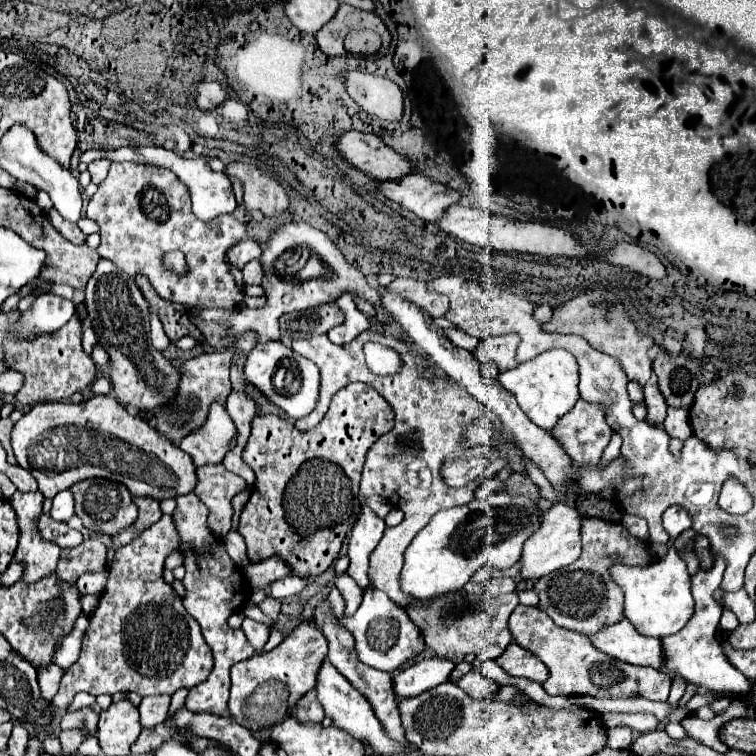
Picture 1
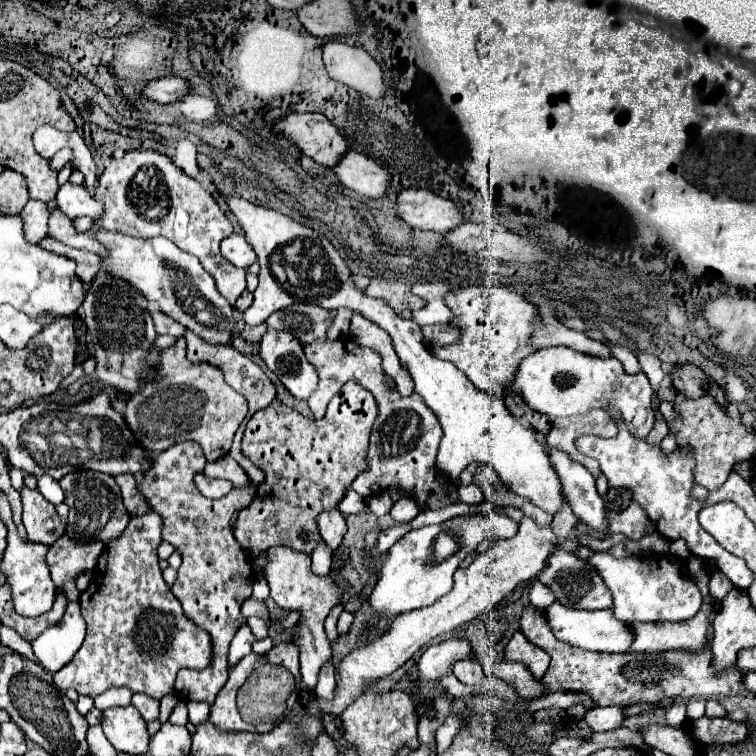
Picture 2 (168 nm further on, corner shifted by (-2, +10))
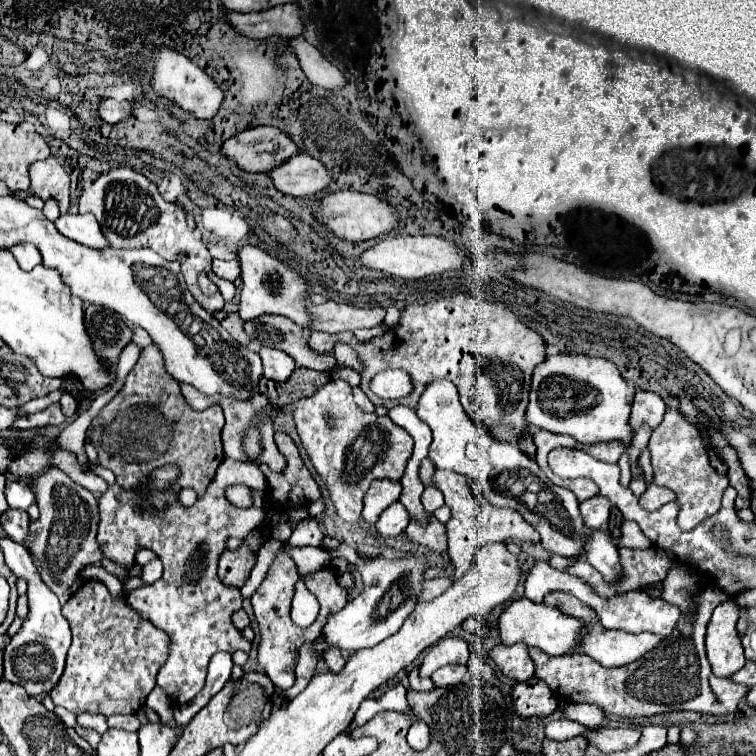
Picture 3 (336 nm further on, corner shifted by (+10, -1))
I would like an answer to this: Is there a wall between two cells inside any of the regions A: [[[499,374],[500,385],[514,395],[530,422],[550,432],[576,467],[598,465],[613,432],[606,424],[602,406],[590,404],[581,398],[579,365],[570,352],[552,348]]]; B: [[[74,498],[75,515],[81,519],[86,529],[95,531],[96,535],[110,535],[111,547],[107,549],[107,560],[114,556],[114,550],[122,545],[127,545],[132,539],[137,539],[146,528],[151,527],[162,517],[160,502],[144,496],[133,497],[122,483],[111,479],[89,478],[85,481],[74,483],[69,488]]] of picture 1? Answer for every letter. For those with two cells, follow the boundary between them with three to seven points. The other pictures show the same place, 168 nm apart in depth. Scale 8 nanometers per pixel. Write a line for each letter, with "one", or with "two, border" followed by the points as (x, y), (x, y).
A: two, border (580, 397), (574, 406), (555, 423), (550, 431)
B: two, border (133, 497), (132, 501), (137, 508), (136, 518), (125, 529), (111, 536)

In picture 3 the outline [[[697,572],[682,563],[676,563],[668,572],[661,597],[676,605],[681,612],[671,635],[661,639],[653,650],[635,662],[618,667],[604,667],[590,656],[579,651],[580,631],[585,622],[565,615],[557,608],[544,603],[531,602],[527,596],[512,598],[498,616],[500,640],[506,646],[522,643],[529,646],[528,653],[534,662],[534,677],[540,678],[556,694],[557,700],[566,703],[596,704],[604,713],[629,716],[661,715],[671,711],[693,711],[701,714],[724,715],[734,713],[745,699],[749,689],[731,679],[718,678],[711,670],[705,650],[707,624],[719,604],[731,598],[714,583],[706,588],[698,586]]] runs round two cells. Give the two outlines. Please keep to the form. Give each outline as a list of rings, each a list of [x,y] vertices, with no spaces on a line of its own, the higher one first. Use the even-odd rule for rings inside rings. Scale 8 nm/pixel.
[[[676,563],[668,572],[661,597],[668,604],[676,605],[681,612],[671,635],[661,639],[653,650],[635,662],[618,667],[604,667],[590,656],[573,651],[563,656],[549,656],[540,649],[529,647],[534,662],[534,677],[540,678],[556,694],[557,700],[566,703],[596,704],[604,713],[629,716],[661,715],[671,711],[693,711],[701,714],[724,715],[734,713],[745,699],[749,689],[731,679],[718,678],[711,670],[705,650],[707,624],[719,604],[731,598],[714,583],[706,588],[698,586],[697,572],[682,563]]]
[[[527,596],[512,598],[498,616],[498,632],[500,640],[506,646],[522,643],[525,646],[540,649],[549,656],[563,656],[579,651],[580,631],[585,622],[565,615],[557,608],[544,605],[544,603],[531,602]]]

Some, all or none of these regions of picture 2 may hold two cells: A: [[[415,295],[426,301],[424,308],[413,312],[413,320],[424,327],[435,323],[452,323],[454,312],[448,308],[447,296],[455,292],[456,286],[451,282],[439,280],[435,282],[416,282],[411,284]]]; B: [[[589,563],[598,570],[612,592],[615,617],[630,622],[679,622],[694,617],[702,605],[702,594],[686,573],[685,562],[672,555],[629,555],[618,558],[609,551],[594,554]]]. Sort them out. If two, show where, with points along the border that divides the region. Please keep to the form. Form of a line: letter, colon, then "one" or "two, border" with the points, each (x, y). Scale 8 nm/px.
A: one
B: one

